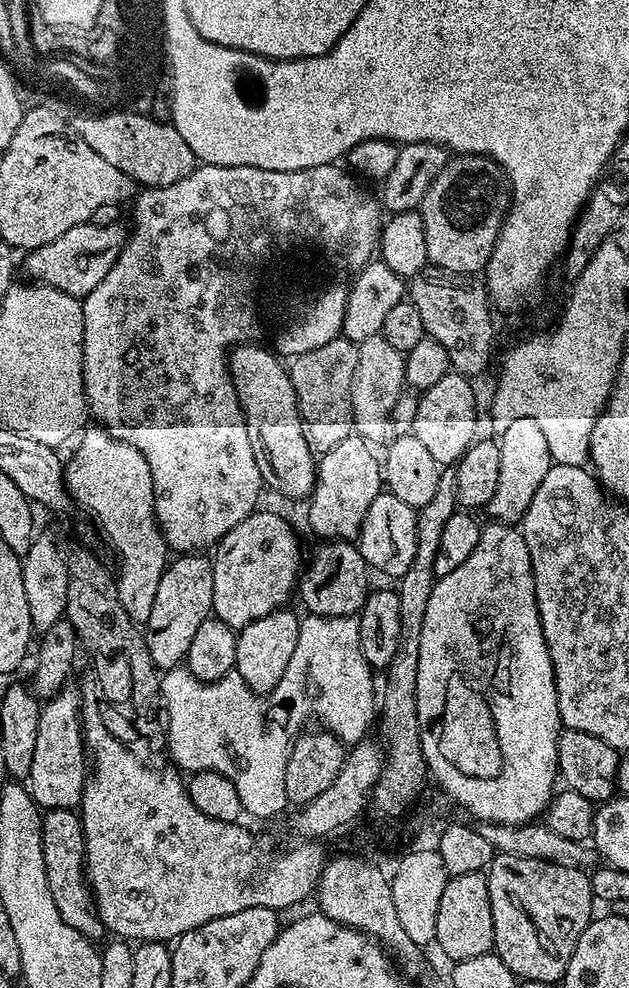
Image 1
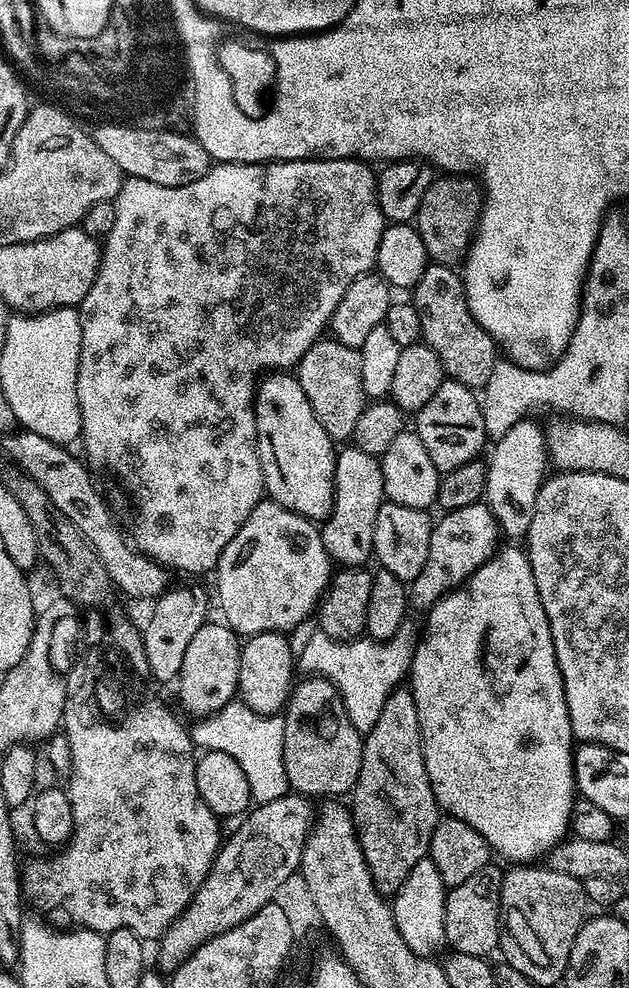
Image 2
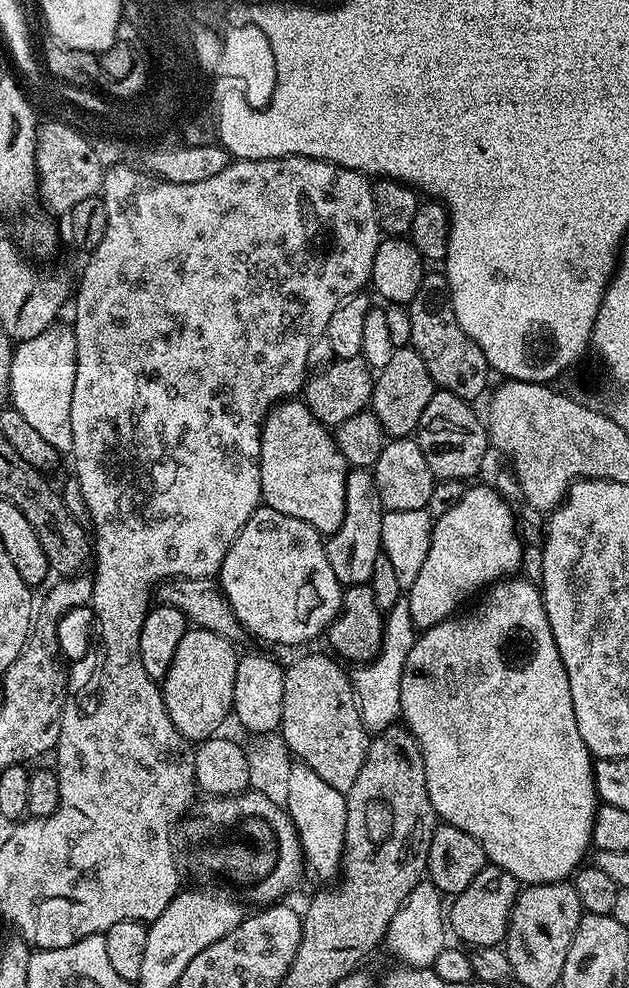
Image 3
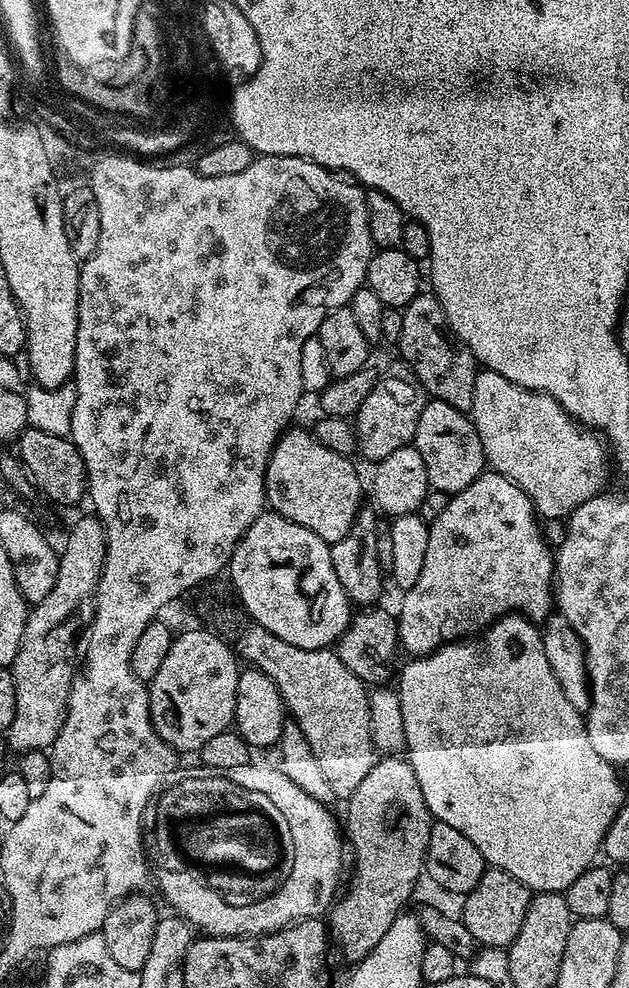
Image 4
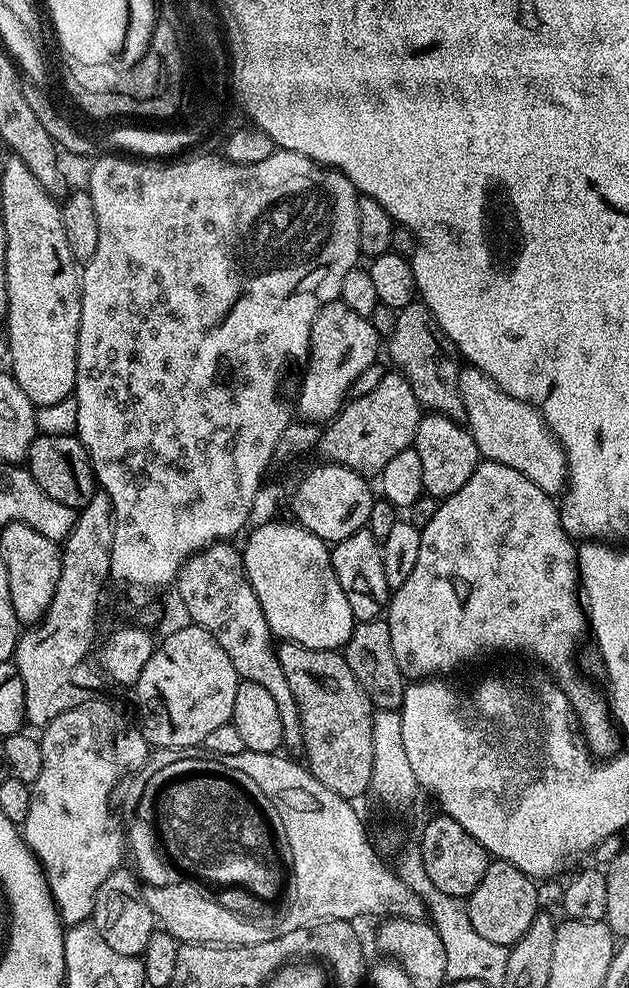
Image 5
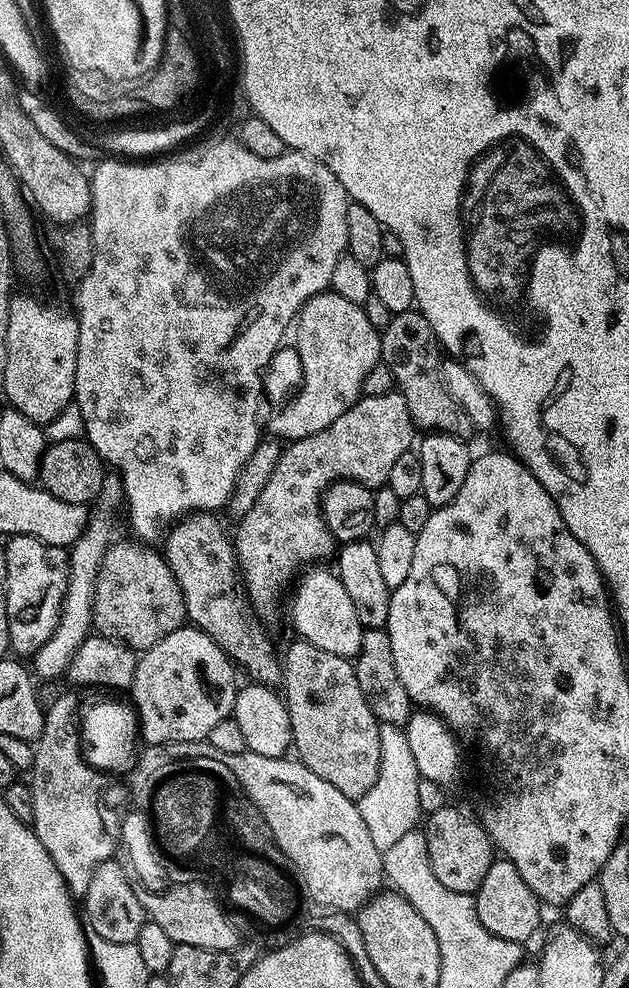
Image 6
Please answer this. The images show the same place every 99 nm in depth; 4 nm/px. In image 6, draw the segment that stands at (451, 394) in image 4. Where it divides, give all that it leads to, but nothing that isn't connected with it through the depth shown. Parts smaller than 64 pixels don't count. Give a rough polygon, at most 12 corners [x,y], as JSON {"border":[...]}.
{"border":[[419,310],[393,315],[380,359],[417,429],[474,429],[442,382],[442,349]]}

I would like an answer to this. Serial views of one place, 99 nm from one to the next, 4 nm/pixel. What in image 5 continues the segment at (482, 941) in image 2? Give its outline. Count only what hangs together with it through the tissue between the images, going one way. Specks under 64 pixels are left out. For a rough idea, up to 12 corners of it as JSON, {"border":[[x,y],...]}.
{"border":[[493,859],[466,897],[470,926],[503,948],[541,911],[537,881]]}

